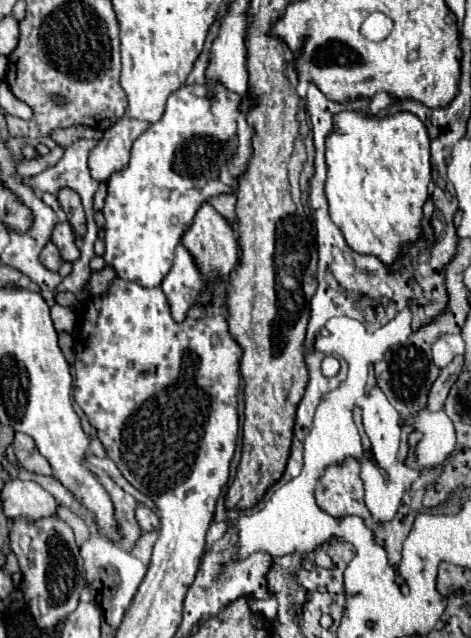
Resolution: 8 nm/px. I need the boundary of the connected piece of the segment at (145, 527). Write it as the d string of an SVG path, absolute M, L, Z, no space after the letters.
M139 504L139 508L137 508L137 522L143 532L159 530L159 516L151 508L147 508L145 504Z

